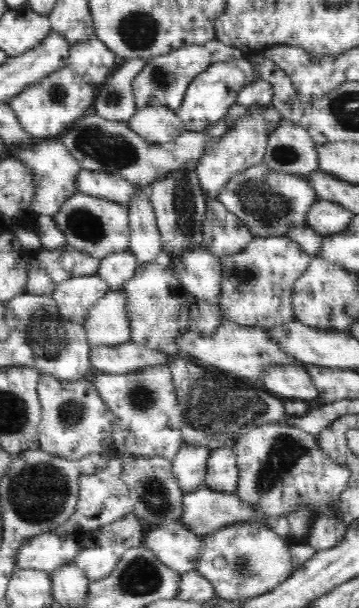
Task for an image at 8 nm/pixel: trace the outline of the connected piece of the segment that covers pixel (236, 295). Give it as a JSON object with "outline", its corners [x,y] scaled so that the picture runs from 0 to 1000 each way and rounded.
{"outline":[[[713,390],[674,411],[613,424],[618,487],[607,507],[627,526],[674,536],[738,541],[825,526],[813,503],[819,465],[866,433],[872,419],[847,414],[808,390]]]}

